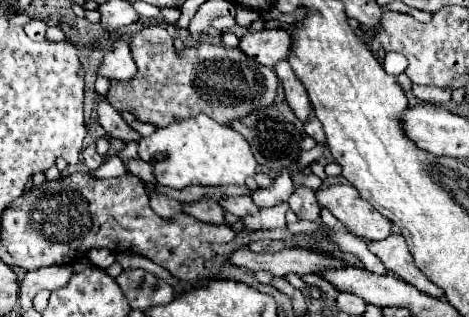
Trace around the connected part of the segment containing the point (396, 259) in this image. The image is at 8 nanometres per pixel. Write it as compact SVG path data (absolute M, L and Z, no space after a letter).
M389 235L383 241L369 241L369 249L371 249L371 253L375 253L383 261L383 265L387 267L387 271L391 271L395 277L403 279L405 283L413 285L421 293L425 293L429 297L439 297L443 293L435 283L431 283L413 265L413 257L411 257L411 253L407 249L405 237L401 237L401 235Z

